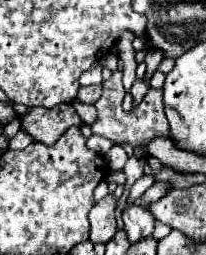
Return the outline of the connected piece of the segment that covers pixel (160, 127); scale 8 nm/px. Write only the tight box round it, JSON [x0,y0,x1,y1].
[91,71,169,147]

